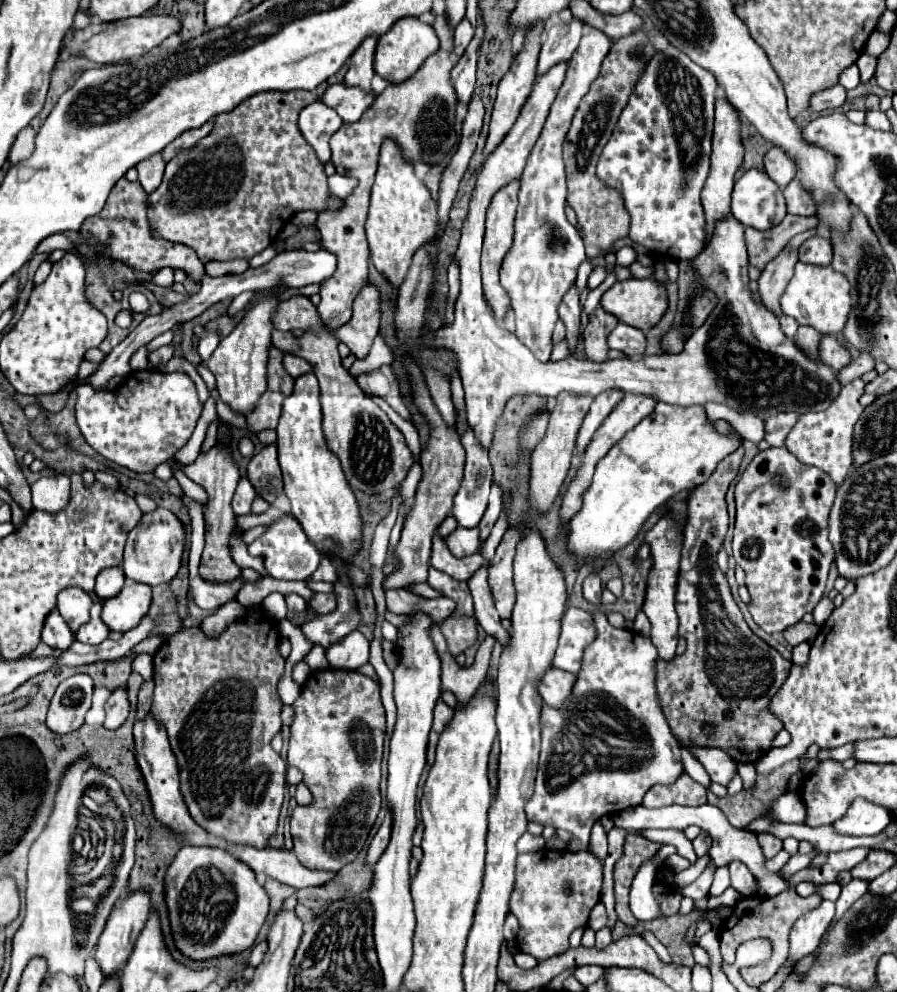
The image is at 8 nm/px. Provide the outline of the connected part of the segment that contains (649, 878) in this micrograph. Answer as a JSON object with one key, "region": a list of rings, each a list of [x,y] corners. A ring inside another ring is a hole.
{"region":[[[662,845],[656,851],[654,859],[648,859],[640,865],[634,881],[632,881],[632,889],[630,889],[630,911],[634,913],[636,919],[656,919],[660,917],[660,909],[658,909],[658,901],[652,897],[652,885],[656,881],[656,873],[658,873],[658,865],[661,864],[666,857],[676,853],[676,848],[672,845]]]}

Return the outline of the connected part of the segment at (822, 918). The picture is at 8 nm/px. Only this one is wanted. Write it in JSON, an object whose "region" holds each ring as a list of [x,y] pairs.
{"region":[[[822,901],[820,907],[802,915],[794,923],[794,927],[790,931],[790,959],[794,963],[818,947],[820,937],[826,931],[826,927],[830,925],[832,917],[834,917],[834,903]]]}

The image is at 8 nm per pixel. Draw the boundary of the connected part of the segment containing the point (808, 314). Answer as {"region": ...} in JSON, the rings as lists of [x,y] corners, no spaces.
{"region":[[[796,263],[794,275],[786,287],[786,293],[780,299],[782,311],[790,317],[794,317],[800,325],[810,325],[816,331],[828,335],[842,331],[848,311],[850,311],[850,283],[844,279],[844,275],[838,275],[832,267],[818,267],[818,265],[806,265]]]}

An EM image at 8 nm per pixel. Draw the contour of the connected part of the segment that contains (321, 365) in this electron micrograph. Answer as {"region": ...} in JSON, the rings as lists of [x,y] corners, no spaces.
{"region":[[[274,331],[274,345],[286,353],[306,359],[314,375],[320,381],[320,405],[322,405],[322,429],[328,443],[328,449],[340,459],[342,471],[352,489],[358,491],[392,491],[400,485],[414,463],[410,449],[404,443],[402,433],[392,425],[388,415],[366,395],[356,379],[344,369],[338,339],[328,333],[304,333],[300,339],[290,333]]]}

